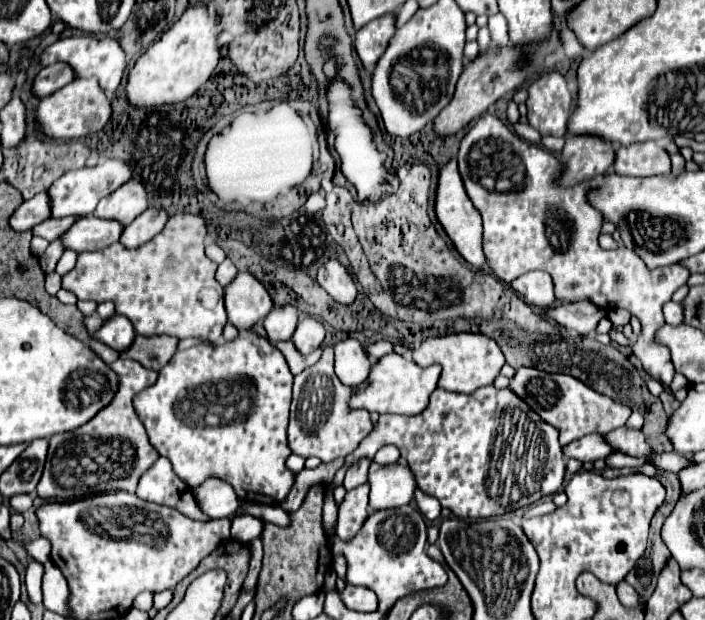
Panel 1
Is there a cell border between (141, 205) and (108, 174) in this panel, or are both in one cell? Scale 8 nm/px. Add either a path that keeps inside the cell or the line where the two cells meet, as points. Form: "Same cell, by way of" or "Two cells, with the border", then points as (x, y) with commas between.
Two cells, with the border (94, 214), (98, 203), (104, 197), (115, 193), (116, 189), (122, 188), (122, 185), (125, 185), (133, 178)

